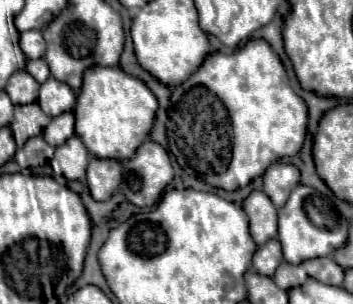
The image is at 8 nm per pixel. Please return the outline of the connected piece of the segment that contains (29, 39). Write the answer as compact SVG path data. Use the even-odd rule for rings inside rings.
M39 30L21 32L19 46L27 58L43 58L43 54L45 54L45 40L41 38Z

